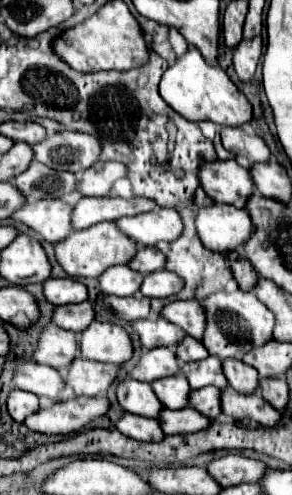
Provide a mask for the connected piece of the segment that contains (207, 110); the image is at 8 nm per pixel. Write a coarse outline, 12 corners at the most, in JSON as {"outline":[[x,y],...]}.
{"outline":[[193,47],[159,93],[195,123],[243,127],[253,105]]}

